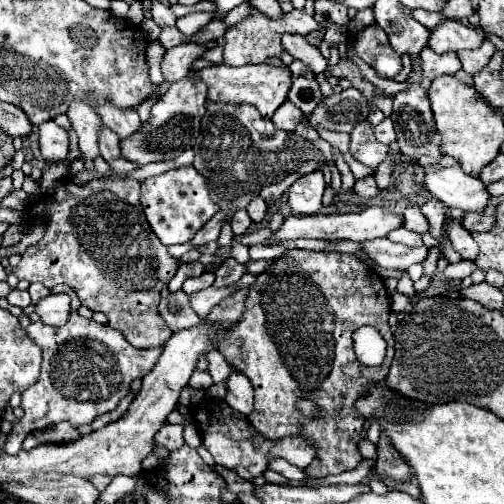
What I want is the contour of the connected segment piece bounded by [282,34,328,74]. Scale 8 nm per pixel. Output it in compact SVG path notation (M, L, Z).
M284 34L282 36L282 46L296 60L304 62L314 74L322 74L326 70L326 66L328 66L328 60L320 54L320 50L310 46L304 40L304 36L300 36L300 34Z

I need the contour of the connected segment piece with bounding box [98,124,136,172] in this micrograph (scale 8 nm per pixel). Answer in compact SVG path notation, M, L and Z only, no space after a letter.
M104 124L100 126L100 142L98 142L98 146L100 146L100 156L110 164L112 170L116 170L116 172L130 172L130 170L136 168L136 166L126 164L122 160L120 146L118 146L118 136Z

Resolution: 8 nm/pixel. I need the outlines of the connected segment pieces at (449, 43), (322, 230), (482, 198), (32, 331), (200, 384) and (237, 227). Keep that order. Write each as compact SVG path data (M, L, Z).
M446 20L430 32L428 46L436 54L446 54L446 52L458 52L464 48L478 48L484 38L486 34L482 30L474 30L456 20Z
M370 206L364 208L362 212L356 214L312 214L312 216L290 216L284 220L284 224L272 232L272 236L266 240L266 244L278 244L278 242L288 242L288 240L298 240L298 238L324 238L324 240L354 240L354 242L364 242L370 238L382 238L390 230L402 226L402 216L380 206Z
M460 166L428 168L424 172L424 182L440 202L448 208L460 208L464 212L484 210L490 198L486 186L478 178L464 174Z
M72 314L64 326L32 322L26 328L26 334L36 346L42 348L42 372L38 382L22 392L24 416L12 426L12 432L8 434L8 442L4 446L6 454L18 454L22 450L24 438L30 432L54 426L62 420L70 422L74 428L92 424L96 416L114 410L118 402L130 392L130 382L134 378L146 376L160 356L160 348L136 350L126 342L122 332L104 324L96 324L94 320L82 318L78 314Z
M194 370L194 374L190 376L190 382L188 382L190 388L194 390L208 390L212 386L212 378L208 372L200 372L200 370Z
M238 210L234 216L232 216L232 232L234 234L244 234L248 228L250 228L252 220L248 216L246 210Z

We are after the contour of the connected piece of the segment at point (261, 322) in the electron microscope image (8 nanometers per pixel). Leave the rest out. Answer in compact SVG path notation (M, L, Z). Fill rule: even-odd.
M296 248L288 250L282 258L278 258L250 286L244 316L236 322L236 326L218 346L218 352L222 352L228 364L232 364L234 370L246 374L254 386L254 412L248 416L254 430L258 430L272 442L282 440L286 436L302 436L312 442L316 458L314 462L310 462L308 468L304 468L304 472L312 478L354 470L364 460L358 450L364 418L356 414L354 400L360 396L360 390L364 390L368 382L384 380L392 364L394 336L388 326L388 314L390 294L386 290L384 278L376 270L364 266L352 254L312 252ZM356 324L358 328L364 324L372 324L388 342L388 352L380 366L364 366L352 352L352 332L356 330ZM302 398L312 400L316 404L318 416L304 416L298 410L296 404Z

